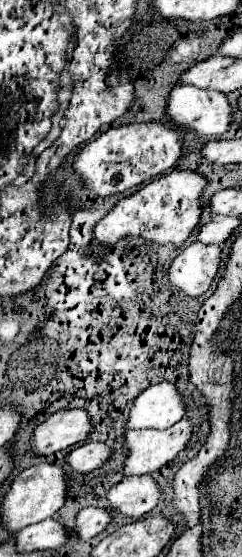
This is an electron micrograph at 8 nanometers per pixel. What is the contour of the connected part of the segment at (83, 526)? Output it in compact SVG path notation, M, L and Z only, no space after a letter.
M86 507L80 511L78 519L76 519L76 529L74 535L78 535L80 539L88 541L92 537L96 537L98 533L102 533L110 523L112 523L114 515L112 509L104 509L104 507Z

